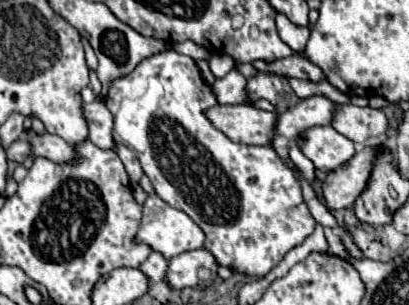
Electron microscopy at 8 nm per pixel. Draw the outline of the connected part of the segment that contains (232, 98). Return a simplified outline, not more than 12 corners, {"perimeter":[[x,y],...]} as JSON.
{"perimeter":[[235,69],[233,79],[217,79],[219,103],[243,103],[247,79]]}

